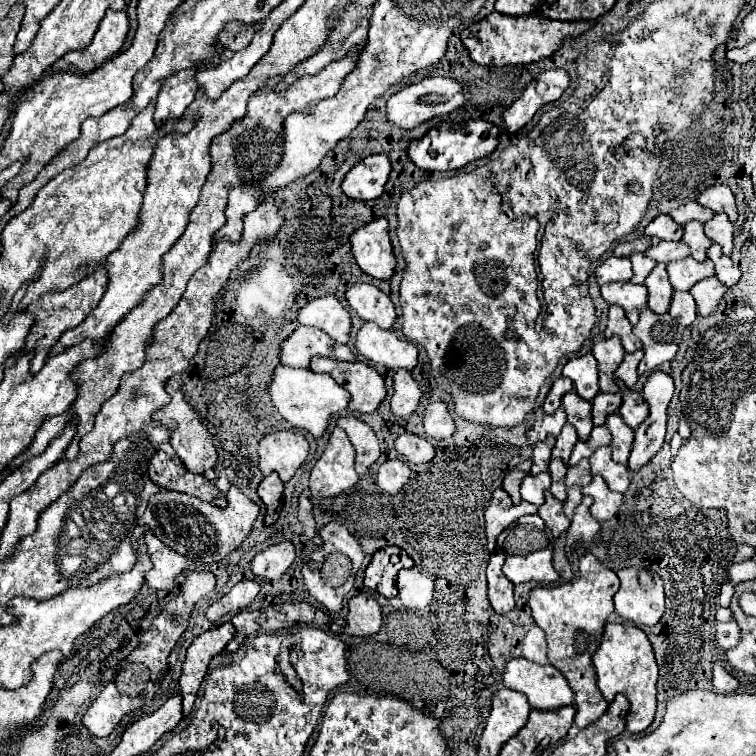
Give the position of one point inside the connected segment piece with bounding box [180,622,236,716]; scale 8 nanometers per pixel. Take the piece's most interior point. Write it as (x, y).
(204, 648)

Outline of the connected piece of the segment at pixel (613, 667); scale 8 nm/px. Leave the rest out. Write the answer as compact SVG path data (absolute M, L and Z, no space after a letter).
M606 624L602 642L592 656L592 664L596 668L598 688L606 698L606 702L610 702L616 694L624 694L630 702L626 728L634 734L644 732L654 720L656 680L658 680L658 666L654 660L652 644L648 642L646 634L632 624Z

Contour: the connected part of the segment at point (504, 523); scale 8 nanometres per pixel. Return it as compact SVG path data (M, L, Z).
M498 488L492 496L492 502L486 510L486 536L488 536L488 550L494 552L496 548L496 538L500 536L502 530L506 530L510 524L514 524L520 516L524 514L536 514L536 506L530 502L520 502L518 506L512 504L510 496L506 490Z

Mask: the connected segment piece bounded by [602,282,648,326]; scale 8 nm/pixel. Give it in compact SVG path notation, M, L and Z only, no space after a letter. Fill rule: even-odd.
M610 282L610 284L602 286L602 298L608 304L622 306L630 324L636 326L638 324L638 314L646 306L648 292L646 292L644 284L636 286L636 284L630 284L630 282Z

